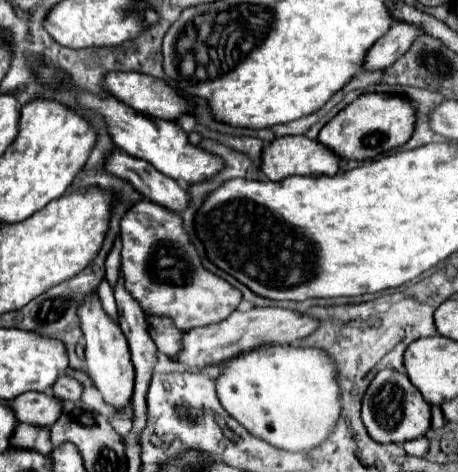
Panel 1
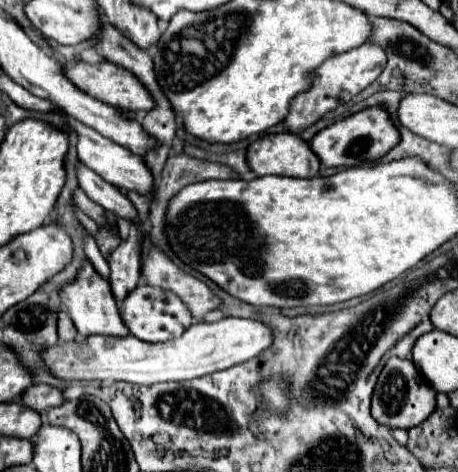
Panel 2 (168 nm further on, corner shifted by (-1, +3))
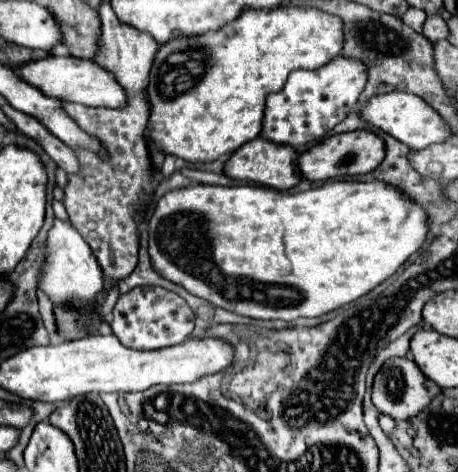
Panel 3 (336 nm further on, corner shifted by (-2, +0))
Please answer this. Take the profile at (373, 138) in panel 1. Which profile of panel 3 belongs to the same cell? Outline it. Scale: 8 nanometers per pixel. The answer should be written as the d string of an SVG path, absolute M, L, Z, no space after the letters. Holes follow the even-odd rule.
M370 130L344 132L344 134L334 134L322 144L316 144L314 148L302 152L298 160L300 160L298 170L302 178L312 180L312 182L324 182L324 180L342 178L342 176L358 176L358 174L368 174L374 168L378 168L378 164L384 160L384 144Z

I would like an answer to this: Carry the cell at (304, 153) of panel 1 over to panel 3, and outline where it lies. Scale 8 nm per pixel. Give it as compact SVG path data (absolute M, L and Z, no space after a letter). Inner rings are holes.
M258 136L252 142L246 142L244 146L240 146L226 160L222 172L232 180L256 182L260 186L268 186L268 188L274 188L274 190L290 190L302 180L302 176L298 172L298 154L296 154L296 150L290 148L290 146L284 146L284 144L274 144L270 140L264 140L262 136Z

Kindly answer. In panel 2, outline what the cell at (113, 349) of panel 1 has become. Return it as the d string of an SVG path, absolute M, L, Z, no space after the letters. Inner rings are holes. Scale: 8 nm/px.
M85 261L77 279L61 289L61 301L63 301L69 317L73 319L81 337L89 337L89 335L125 337L125 335L129 335L129 329L125 329L125 323L121 321L121 315L117 309L117 303L111 295L109 281L101 279L89 261Z

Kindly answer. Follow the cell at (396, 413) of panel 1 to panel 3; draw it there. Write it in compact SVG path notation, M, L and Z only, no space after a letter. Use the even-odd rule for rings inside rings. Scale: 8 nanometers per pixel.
M406 356L386 360L384 366L380 368L380 372L376 374L374 386L372 386L372 402L374 402L374 406L382 414L392 416L394 420L410 420L418 412L426 410L432 396L436 396L436 394L440 394L440 388L420 372L420 368L414 364L414 360L410 360Z

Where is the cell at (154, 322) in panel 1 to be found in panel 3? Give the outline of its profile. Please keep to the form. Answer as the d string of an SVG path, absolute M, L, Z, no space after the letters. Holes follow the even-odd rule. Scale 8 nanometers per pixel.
M140 286L122 294L114 306L112 332L118 340L130 348L146 348L158 350L166 346L174 346L190 338L194 330L194 312L190 306L174 292L160 286Z

